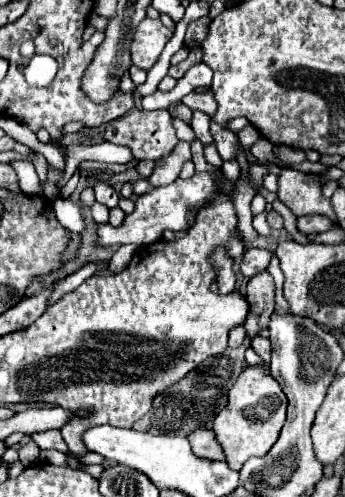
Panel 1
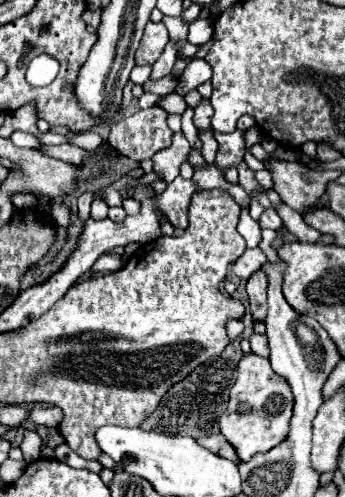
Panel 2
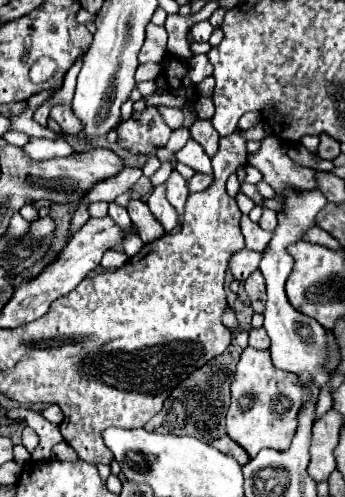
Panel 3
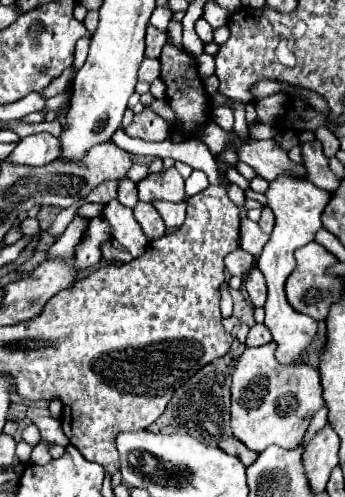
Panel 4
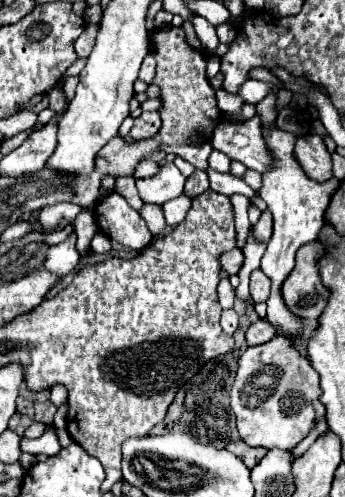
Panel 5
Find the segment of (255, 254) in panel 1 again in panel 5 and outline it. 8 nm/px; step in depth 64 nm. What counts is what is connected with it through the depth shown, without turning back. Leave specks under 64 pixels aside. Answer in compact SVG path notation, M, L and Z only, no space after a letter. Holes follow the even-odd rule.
M234 248L234 250L230 250L230 252L224 252L224 256L220 256L220 264L222 264L222 268L224 268L228 274L238 274L238 270L240 270L242 264L244 264L244 254L242 254L242 250Z

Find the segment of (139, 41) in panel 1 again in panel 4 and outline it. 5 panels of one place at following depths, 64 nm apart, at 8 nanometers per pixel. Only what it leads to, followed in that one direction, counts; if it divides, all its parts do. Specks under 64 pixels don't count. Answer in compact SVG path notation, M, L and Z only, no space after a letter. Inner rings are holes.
M148 26L148 30L146 30L146 50L144 50L144 56L146 58L158 58L167 39L168 36L165 31L158 30L154 26Z

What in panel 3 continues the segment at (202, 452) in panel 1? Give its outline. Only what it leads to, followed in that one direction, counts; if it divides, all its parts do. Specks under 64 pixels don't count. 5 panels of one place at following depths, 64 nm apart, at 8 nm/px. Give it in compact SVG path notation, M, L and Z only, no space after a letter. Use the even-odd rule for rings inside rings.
M222 436L222 438L216 438L216 440L212 440L210 442L210 446L214 446L216 450L220 450L222 454L228 454L228 456L232 456L232 458L236 458L238 460L238 464L240 466L244 466L250 458L248 458L248 454L232 440L232 438L228 438L228 436Z

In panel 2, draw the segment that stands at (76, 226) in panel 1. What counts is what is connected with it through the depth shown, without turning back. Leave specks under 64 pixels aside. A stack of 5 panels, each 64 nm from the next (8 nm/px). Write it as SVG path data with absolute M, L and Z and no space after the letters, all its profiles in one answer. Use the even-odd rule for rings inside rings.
M52 202L50 214L52 214L54 222L56 222L58 226L62 226L62 228L68 228L68 226L72 224L72 220L70 220L70 208L68 208L66 204L56 204L56 202Z

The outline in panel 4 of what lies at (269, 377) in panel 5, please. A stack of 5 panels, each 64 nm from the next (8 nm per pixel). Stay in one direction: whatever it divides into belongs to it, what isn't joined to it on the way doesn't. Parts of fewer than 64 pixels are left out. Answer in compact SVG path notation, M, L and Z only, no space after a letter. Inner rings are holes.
M276 344L246 348L232 374L232 408L230 428L248 450L262 452L276 444L284 450L296 448L296 440L304 436L314 412L324 404L320 374L308 366L282 366L274 358Z

